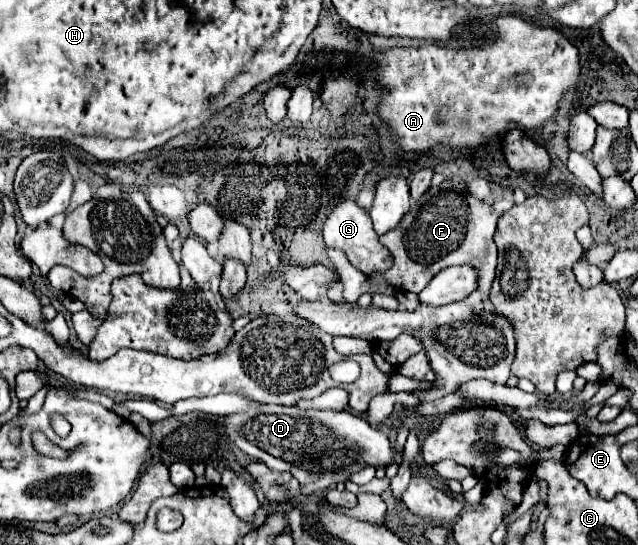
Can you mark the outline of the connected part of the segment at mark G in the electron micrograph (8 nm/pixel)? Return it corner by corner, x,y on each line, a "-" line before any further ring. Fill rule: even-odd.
345,200
341,204
335,206
335,210
329,214
325,226
323,226
323,240
329,248
335,248
335,250
341,250
347,260
361,272
365,272
367,276
375,274
375,272
385,272
393,266
393,256
391,252
379,242
379,236
377,232
373,230
371,226
371,218
369,214
359,208
355,202
351,200

